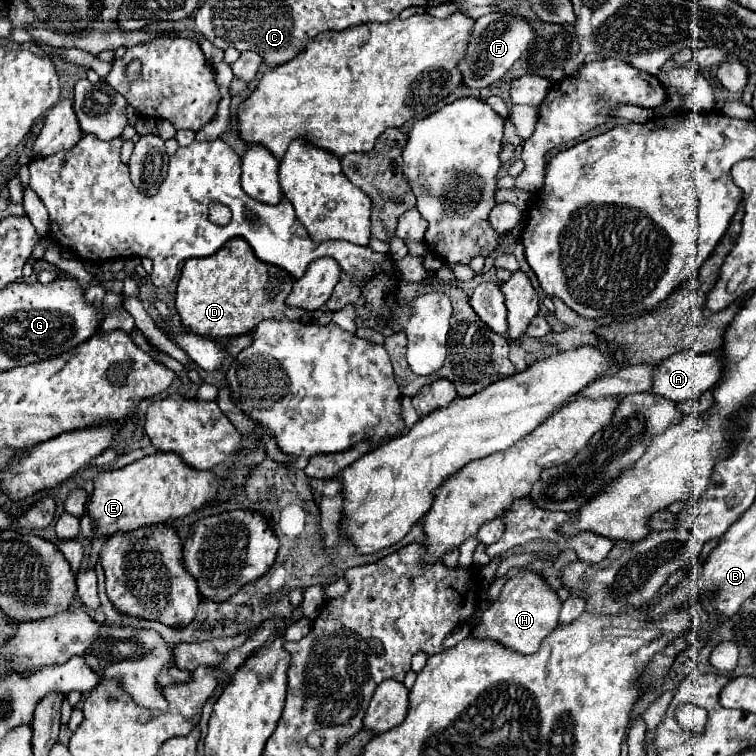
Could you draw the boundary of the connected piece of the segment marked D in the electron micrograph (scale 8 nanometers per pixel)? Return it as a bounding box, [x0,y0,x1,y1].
[175,238,311,338]

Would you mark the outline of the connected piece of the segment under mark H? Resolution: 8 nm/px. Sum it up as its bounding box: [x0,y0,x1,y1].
[475,570,563,654]

